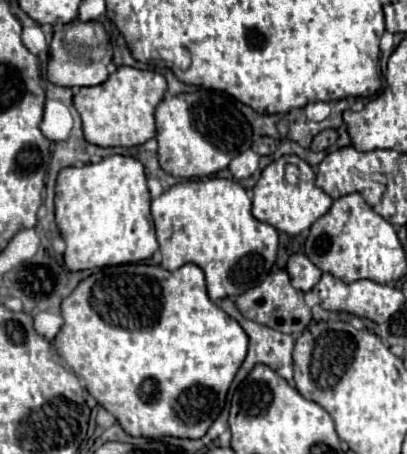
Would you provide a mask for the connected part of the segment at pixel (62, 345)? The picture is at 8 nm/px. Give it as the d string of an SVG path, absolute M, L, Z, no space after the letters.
M148 264L98 270L62 300L60 310L64 324L54 338L58 356L84 378L88 392L130 436L202 438L222 412L228 386L248 350L246 332L208 298L204 272L196 264L184 264L174 272Z

